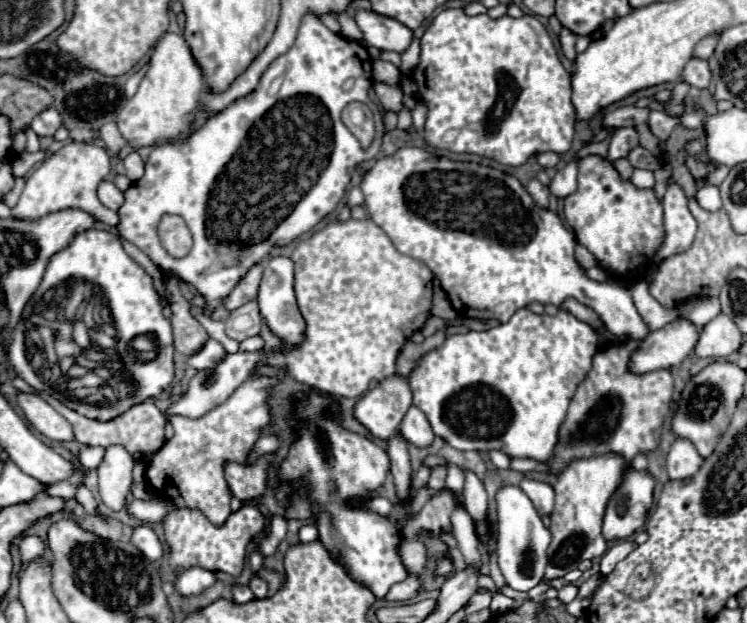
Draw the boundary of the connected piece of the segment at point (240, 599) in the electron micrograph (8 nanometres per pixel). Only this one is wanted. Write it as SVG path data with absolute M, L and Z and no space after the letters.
M234 586L232 594L234 594L234 602L238 602L238 604L254 600L254 594L252 594L252 590L248 586Z

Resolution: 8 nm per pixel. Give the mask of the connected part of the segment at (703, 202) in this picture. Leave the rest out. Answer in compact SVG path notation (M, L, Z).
M706 186L706 188L698 190L696 200L708 212L718 212L722 208L722 198L720 198L720 192L718 192L718 186Z

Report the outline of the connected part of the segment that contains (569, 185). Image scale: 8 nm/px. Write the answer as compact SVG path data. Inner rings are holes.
M568 162L566 168L556 172L556 176L550 182L550 194L556 198L566 198L576 190L576 174L578 174L578 162Z

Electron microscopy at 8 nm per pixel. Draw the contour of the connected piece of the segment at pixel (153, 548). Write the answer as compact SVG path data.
M140 524L134 528L130 542L148 558L148 560L158 560L164 554L164 548L156 536L156 532L148 524Z

